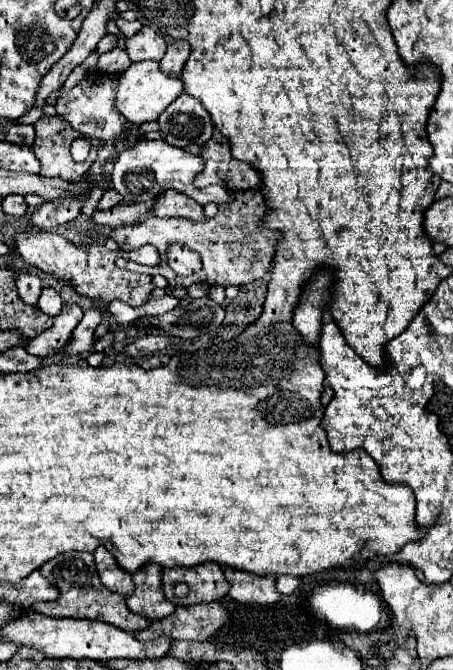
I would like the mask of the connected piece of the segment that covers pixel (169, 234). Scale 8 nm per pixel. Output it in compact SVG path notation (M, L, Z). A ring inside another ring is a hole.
M259 188L231 192L231 202L221 204L215 218L207 218L205 222L195 222L187 218L157 218L149 216L145 222L129 224L123 228L115 228L109 238L113 238L121 250L135 250L143 244L151 244L159 250L161 258L167 258L167 246L173 242L185 244L187 248L195 250L203 258L203 270L199 278L209 286L245 286L259 278L263 278L273 262L275 256L275 242L277 234L261 228L257 222L267 214L267 206L263 202L263 194Z

